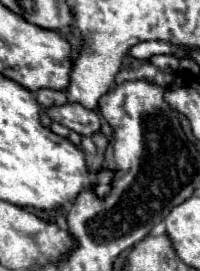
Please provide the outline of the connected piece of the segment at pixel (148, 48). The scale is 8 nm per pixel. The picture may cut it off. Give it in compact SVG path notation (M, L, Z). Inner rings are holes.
M144 42L130 50L130 56L138 60L150 60L156 54L174 54L174 46L170 42Z

